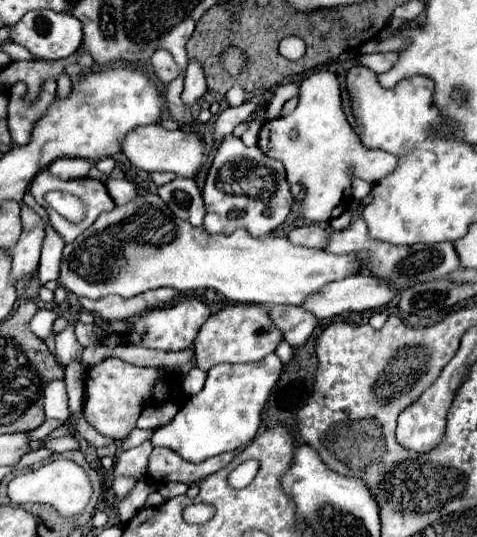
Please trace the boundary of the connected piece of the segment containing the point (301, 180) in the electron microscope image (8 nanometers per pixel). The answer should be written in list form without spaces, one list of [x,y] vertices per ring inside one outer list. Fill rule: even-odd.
[[[312,73],[302,81],[300,87],[310,89],[300,89],[300,103],[290,115],[264,121],[258,135],[258,147],[264,155],[284,163],[286,181],[290,185],[298,183],[304,187],[304,199],[300,205],[302,217],[312,223],[326,223],[342,215],[350,207],[352,177],[375,184],[388,173],[392,173],[392,169],[396,169],[398,157],[380,149],[368,149],[360,143],[356,131],[350,127],[342,111],[340,83],[334,73]],[[292,131],[296,131],[294,139]]]

